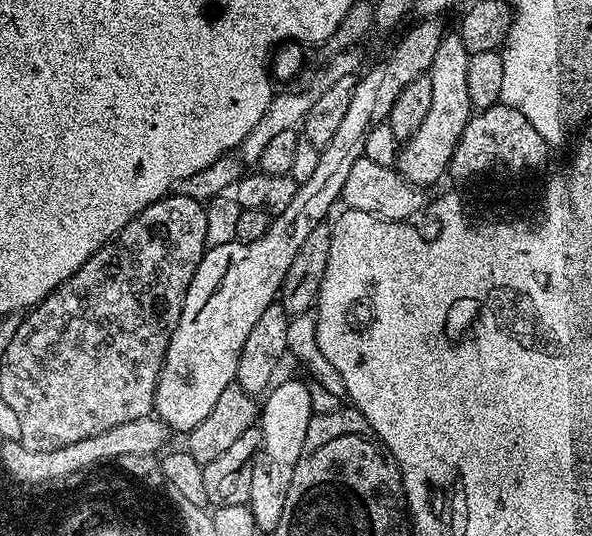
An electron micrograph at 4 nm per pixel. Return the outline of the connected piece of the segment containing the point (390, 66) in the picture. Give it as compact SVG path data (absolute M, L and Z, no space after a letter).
M437 17L415 21L415 26L391 48L390 55L380 59L363 78L355 81L348 113L336 128L336 136L319 149L312 176L299 185L288 208L271 217L268 232L264 232L260 240L235 240L211 246L202 255L186 289L180 320L170 332L166 359L162 361L154 393L154 414L171 431L188 432L196 428L196 424L212 412L220 392L235 385L244 340L264 310L276 302L284 272L288 272L288 264L292 264L292 256L296 256L308 232L325 219L322 217L333 208L334 201L339 201L349 169L357 158L367 153L366 137L370 134L370 125L373 122L385 123L392 112L392 104L396 104L396 96L429 71L436 48L444 37L444 29L438 22Z

